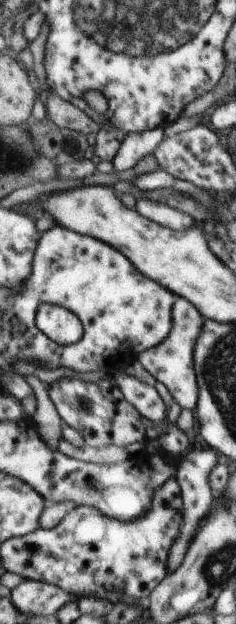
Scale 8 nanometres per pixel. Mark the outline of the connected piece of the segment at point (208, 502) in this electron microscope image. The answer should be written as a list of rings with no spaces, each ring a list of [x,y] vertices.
[[[210,447],[208,451],[191,450],[191,452],[181,454],[174,462],[177,469],[174,481],[179,483],[182,500],[182,525],[179,536],[175,539],[168,554],[168,561],[166,562],[167,573],[173,572],[184,560],[185,555],[187,555],[188,545],[196,534],[197,527],[199,527],[200,522],[214,503],[214,497],[211,495],[211,489],[209,489],[208,477],[214,466],[219,464],[219,458],[220,454]]]

